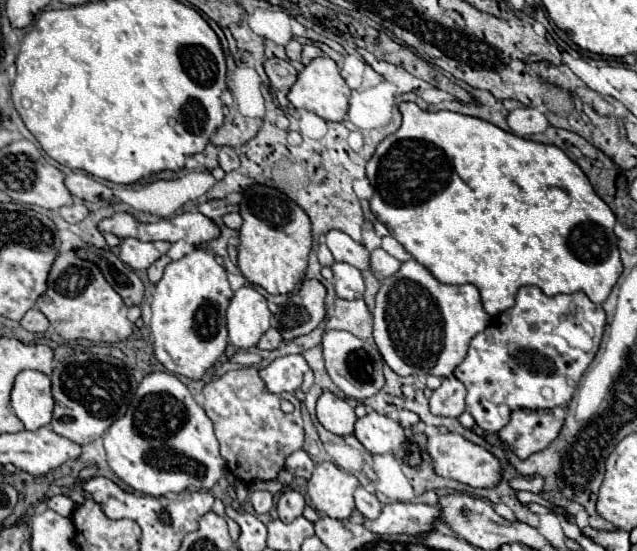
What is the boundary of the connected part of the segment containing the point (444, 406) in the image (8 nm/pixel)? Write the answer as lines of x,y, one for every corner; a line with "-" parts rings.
443,378
443,384
433,390
429,398
429,410
435,416
453,416
457,418
465,412
465,386
457,378

